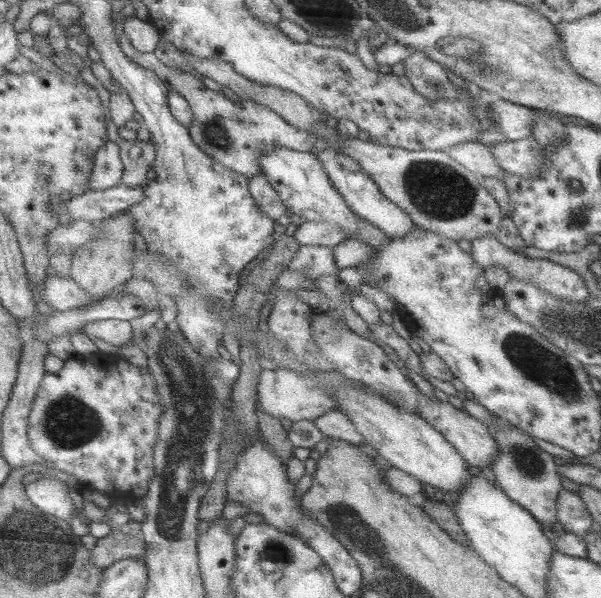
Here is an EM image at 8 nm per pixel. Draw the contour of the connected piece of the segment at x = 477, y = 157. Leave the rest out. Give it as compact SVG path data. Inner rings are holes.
M466 141L448 147L445 152L460 164L478 173L481 178L500 178L505 181L505 176L508 174L498 165L491 147L479 141Z

